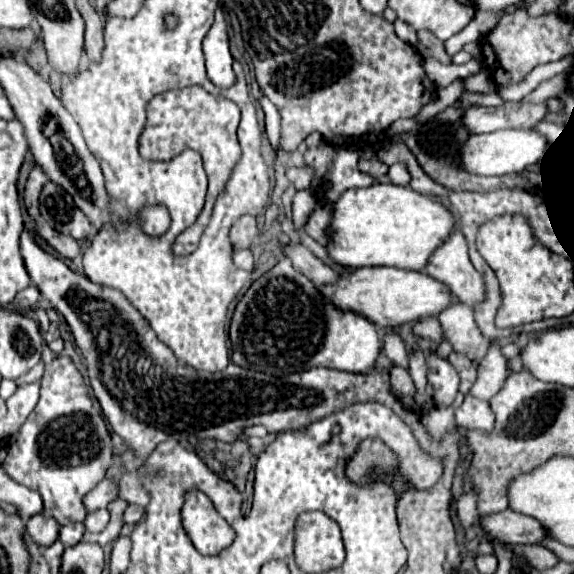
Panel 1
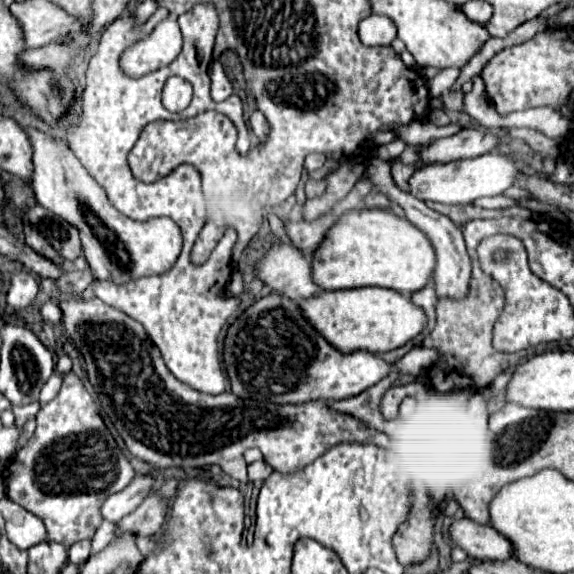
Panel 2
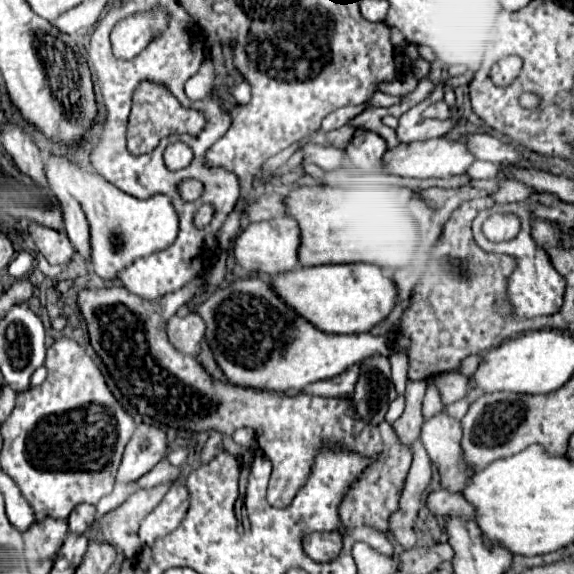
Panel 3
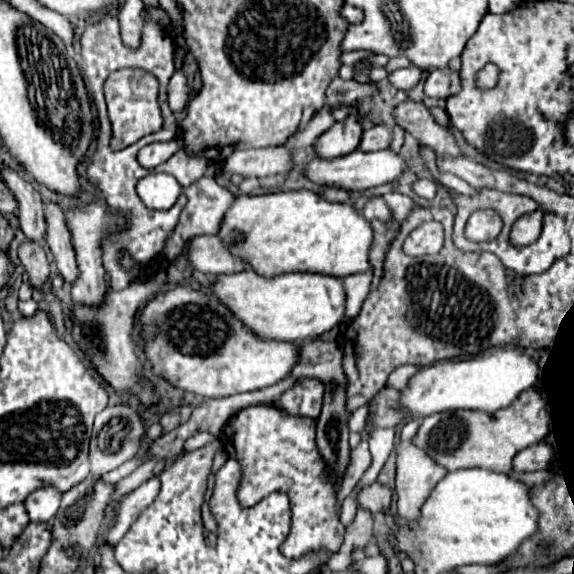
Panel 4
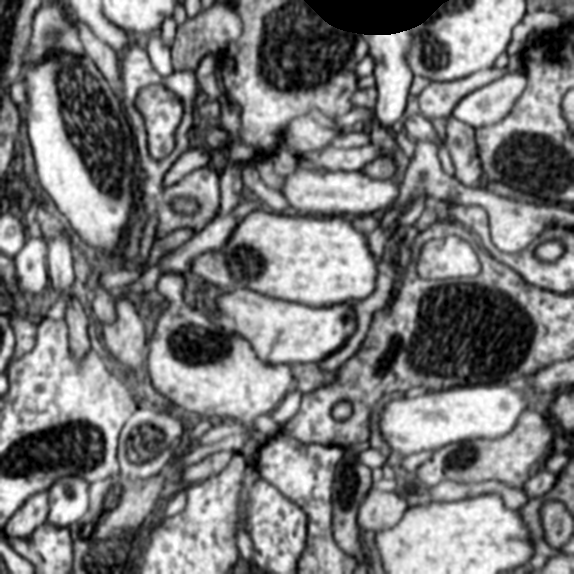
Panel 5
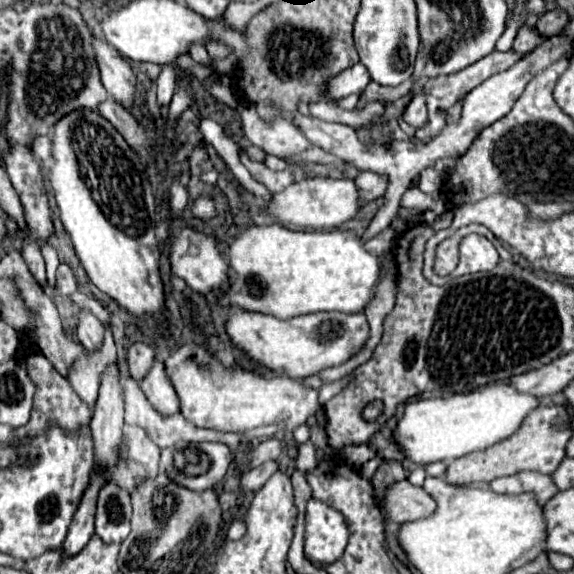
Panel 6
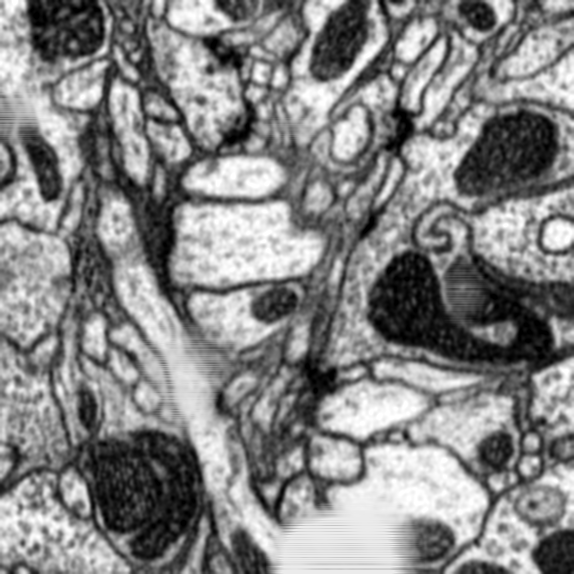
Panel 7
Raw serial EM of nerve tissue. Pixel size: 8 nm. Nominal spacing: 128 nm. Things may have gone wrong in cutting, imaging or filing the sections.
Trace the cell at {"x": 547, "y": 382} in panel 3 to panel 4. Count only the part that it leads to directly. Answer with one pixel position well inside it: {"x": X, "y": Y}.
{"x": 491, "y": 380}

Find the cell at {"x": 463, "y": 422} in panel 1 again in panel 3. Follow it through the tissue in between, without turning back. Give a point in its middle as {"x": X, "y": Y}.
{"x": 458, "y": 410}

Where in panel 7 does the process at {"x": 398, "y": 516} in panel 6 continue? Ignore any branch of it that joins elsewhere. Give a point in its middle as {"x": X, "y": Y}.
{"x": 335, "y": 459}

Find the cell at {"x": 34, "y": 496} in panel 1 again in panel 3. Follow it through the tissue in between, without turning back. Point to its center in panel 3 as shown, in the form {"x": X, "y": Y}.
{"x": 21, "y": 514}

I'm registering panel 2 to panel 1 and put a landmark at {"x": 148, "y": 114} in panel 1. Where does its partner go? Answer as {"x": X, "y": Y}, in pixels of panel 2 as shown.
{"x": 151, "y": 138}

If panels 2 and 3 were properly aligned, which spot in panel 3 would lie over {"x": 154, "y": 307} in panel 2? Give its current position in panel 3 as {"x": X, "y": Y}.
{"x": 151, "y": 283}

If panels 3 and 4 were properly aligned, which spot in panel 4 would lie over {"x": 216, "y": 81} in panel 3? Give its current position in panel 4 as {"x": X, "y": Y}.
{"x": 192, "y": 81}

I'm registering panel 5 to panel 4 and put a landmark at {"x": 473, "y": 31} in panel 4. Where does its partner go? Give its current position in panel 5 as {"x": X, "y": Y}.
{"x": 502, "y": 54}

